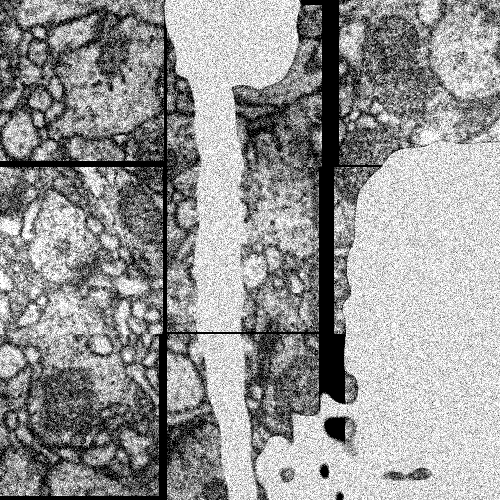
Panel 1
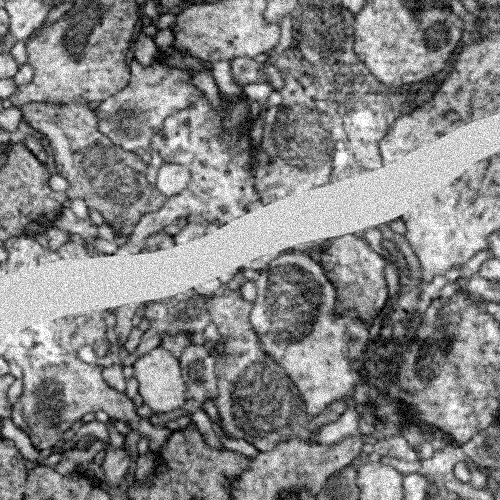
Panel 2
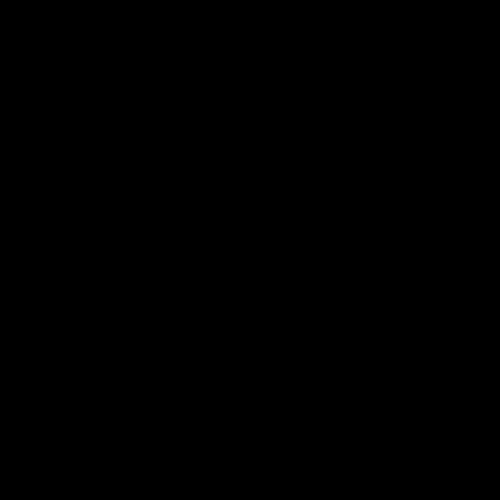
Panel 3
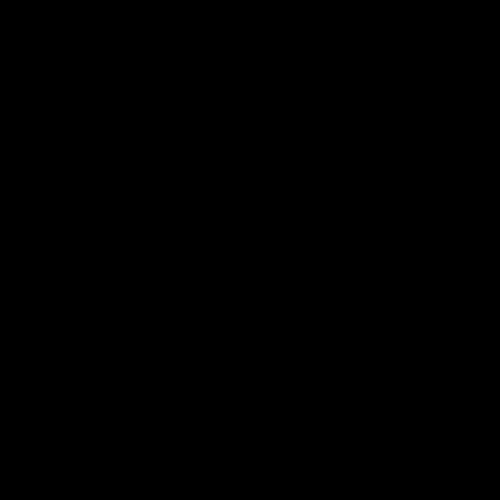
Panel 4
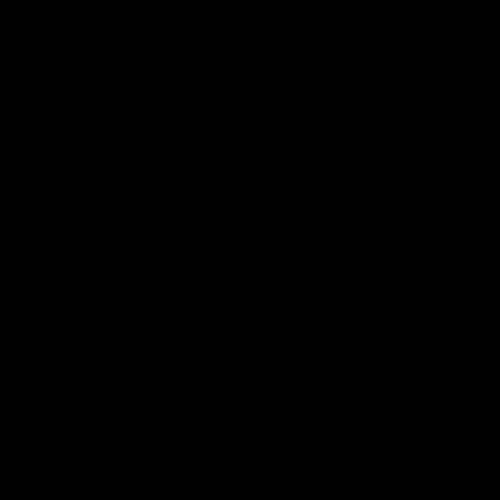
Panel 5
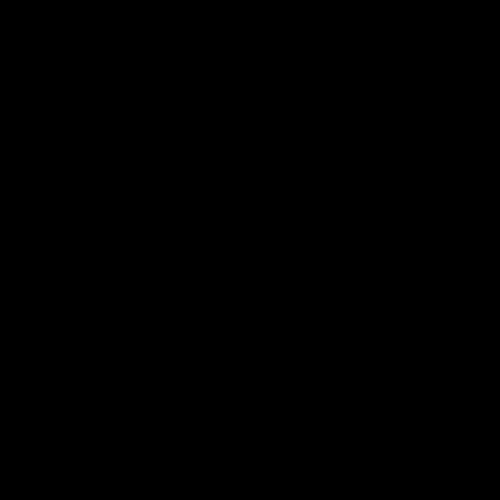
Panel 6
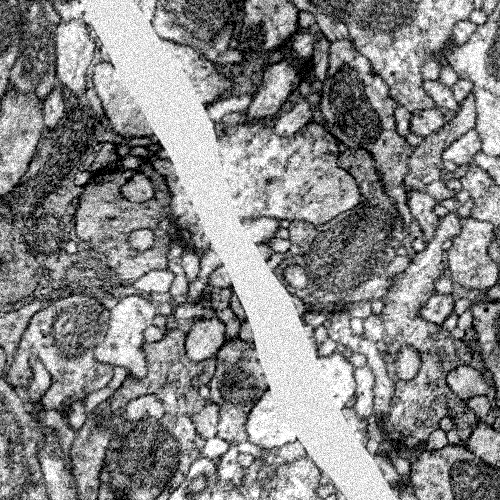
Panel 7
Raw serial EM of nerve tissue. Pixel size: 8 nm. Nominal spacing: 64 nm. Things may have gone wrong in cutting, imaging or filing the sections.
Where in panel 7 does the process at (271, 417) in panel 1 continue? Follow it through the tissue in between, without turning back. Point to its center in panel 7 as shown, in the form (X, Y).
(143, 458)

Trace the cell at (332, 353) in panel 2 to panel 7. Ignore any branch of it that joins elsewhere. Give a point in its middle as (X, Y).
(121, 345)

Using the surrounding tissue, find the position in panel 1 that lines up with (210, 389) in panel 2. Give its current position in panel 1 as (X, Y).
(258, 383)

